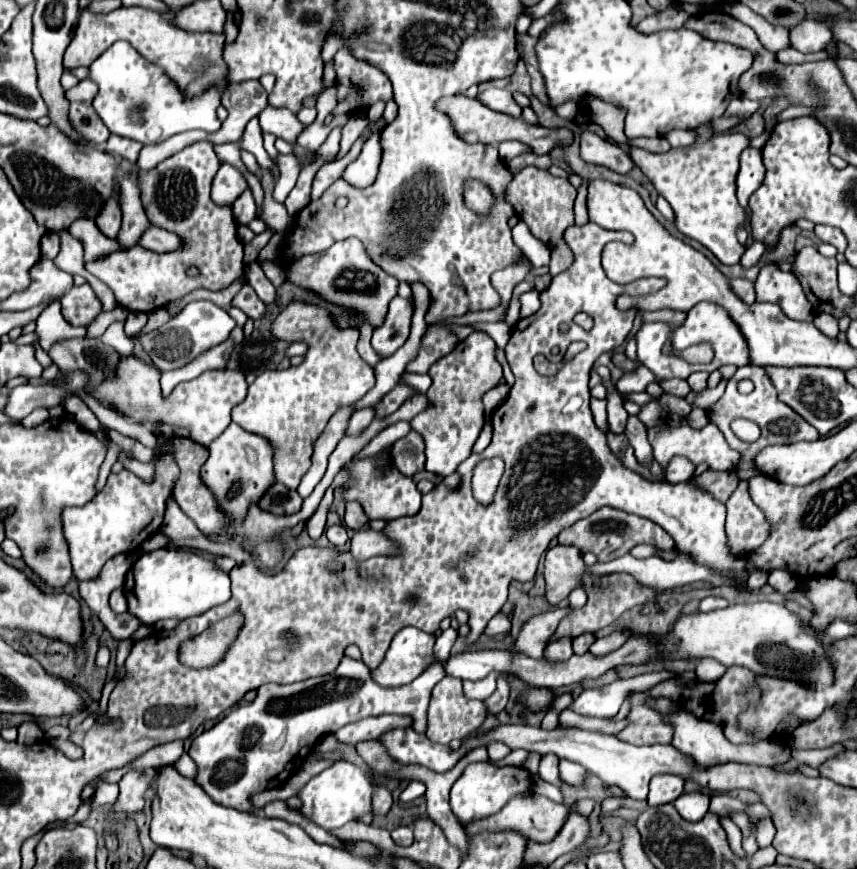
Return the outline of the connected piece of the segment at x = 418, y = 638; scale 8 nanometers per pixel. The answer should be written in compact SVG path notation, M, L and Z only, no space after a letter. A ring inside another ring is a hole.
M406 626L396 632L384 660L370 674L382 688L398 688L416 680L416 676L426 672L432 664L436 664L434 636Z

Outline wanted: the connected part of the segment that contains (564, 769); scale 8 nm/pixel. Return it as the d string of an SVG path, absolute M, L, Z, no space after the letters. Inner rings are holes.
M560 760L560 778L568 784L580 784L586 772L580 768L580 764L572 764L570 760Z

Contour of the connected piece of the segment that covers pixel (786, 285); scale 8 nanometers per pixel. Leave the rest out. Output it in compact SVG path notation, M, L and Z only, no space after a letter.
M766 262L760 268L754 286L756 286L758 302L778 304L784 310L784 314L792 320L812 320L814 318L812 308L796 276L782 272L776 262Z

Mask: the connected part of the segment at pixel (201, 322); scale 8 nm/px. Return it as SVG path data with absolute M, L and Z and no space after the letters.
M200 300L200 302L190 302L176 318L172 318L160 330L142 336L140 344L158 370L174 370L186 366L206 350L224 342L234 326L236 322L230 318L230 314L224 308L216 306L214 302Z

